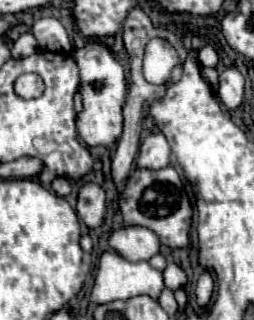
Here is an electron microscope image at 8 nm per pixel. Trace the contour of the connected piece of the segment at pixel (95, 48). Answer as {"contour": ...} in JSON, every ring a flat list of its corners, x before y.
{"contour":[[89,42,83,48,73,50,73,58,79,66,83,96,83,112,77,116,77,130,87,146,113,146,123,130,123,104,127,96,125,68,115,60,107,46,99,42]]}

